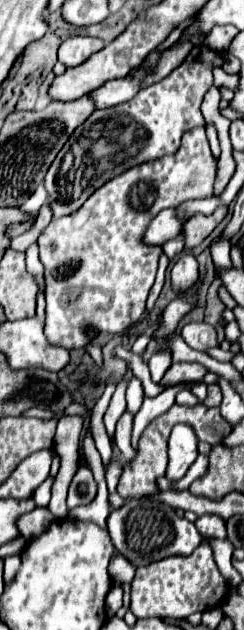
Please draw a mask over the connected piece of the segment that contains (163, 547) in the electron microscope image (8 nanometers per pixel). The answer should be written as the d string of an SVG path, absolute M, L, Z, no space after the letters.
M153 498L127 500L119 510L113 510L107 518L107 532L117 552L125 556L135 568L169 556L189 556L203 542L203 536L193 522L177 516L169 504Z

